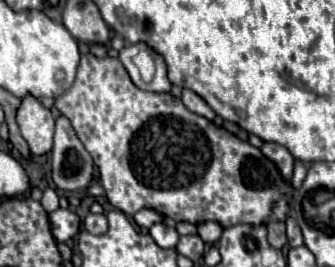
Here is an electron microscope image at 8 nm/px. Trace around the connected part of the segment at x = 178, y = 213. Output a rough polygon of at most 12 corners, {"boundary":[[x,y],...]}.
{"boundary":[[82,56],[56,98],[110,204],[286,220],[258,148]]}

